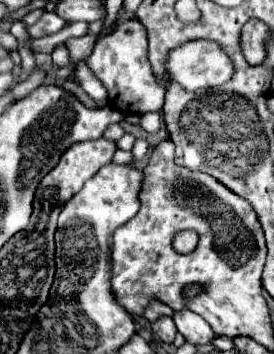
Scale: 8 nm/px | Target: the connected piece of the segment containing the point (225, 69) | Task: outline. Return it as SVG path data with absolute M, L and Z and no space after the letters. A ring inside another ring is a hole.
M194 39L178 45L176 49L168 51L166 55L166 73L168 81L178 83L186 91L204 91L204 89L216 89L222 83L230 81L234 75L234 63L232 59L222 51L222 47L210 39Z

